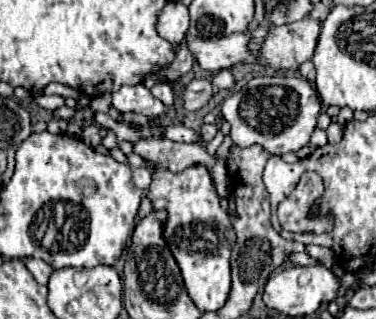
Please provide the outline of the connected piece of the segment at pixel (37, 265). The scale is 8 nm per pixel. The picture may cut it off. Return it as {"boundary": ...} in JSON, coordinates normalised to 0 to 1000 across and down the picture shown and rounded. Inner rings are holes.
{"boundary":[[[96,809],[69,815],[69,840],[85,853],[85,865],[90,865],[90,878],[96,878],[101,890],[128,890],[133,859],[144,853],[144,840],[138,840],[128,821],[96,815]]]}

